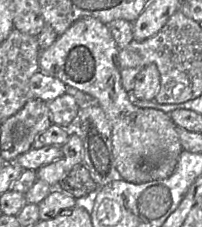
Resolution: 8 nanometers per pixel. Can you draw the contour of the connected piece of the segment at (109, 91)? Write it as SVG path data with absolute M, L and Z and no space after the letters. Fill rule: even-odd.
M93 17L76 20L50 47L40 51L38 66L43 74L59 79L67 87L76 88L90 95L102 108L111 125L115 167L121 179L141 184L166 179L173 174L183 151L176 125L167 113L136 106L131 94L124 90L119 72L119 48L106 24ZM144 160L148 160L148 166L143 165Z

